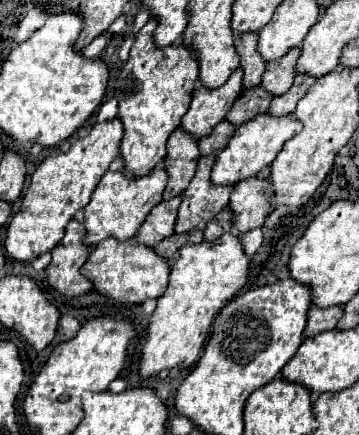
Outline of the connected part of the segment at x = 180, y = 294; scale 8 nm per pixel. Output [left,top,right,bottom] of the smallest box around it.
[140,232,250,378]

